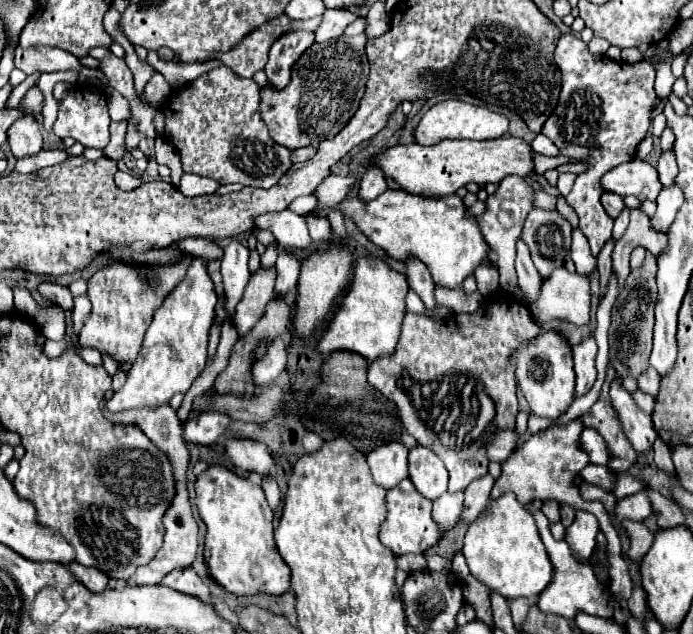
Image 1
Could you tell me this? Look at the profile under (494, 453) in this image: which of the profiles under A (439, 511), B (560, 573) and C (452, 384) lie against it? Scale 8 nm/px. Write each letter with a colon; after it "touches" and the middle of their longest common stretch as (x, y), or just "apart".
A: apart
B: apart
C: touches (502, 428)

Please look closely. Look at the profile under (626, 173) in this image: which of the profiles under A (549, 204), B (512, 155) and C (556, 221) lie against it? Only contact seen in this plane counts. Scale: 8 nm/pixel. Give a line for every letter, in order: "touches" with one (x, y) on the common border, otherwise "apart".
A: apart
B: apart
C: apart

